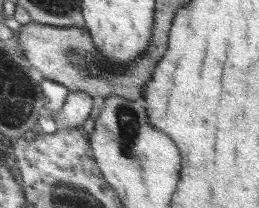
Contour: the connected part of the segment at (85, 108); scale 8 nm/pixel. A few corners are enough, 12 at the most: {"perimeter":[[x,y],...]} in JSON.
{"perimeter":[[85,91],[70,92],[53,115],[57,129],[80,127],[96,111]]}

